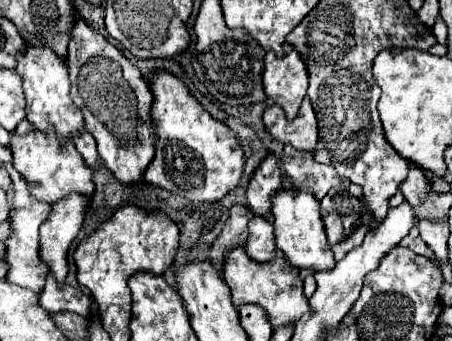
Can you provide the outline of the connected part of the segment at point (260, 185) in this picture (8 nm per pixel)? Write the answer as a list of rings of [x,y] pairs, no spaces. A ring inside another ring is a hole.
[[[271,153],[253,173],[249,187],[247,187],[247,203],[249,209],[263,217],[271,217],[271,205],[273,205],[273,195],[281,189],[281,169],[277,163],[277,157]]]

